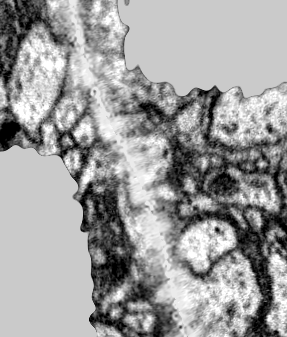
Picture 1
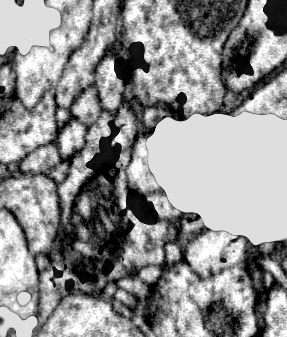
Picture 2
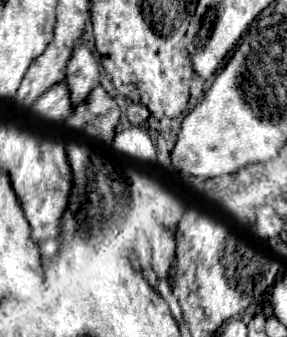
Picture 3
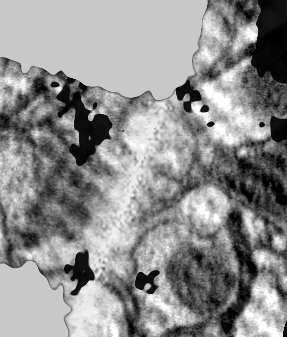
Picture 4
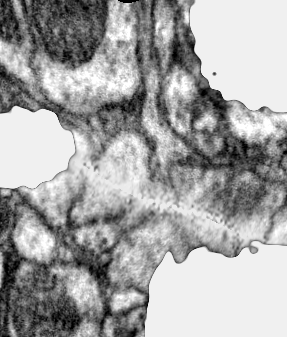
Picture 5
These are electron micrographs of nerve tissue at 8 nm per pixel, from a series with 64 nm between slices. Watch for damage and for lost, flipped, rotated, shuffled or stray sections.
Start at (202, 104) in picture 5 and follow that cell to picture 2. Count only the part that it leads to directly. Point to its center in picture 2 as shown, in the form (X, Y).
(71, 139)

